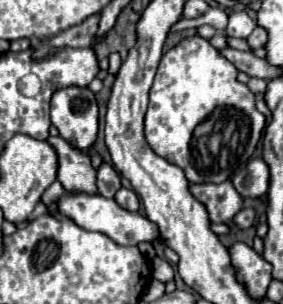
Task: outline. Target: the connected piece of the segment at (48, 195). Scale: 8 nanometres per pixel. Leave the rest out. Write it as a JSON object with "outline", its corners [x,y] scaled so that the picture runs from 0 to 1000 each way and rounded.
{"outline":[[[187,599],[166,625],[159,625],[159,638],[152,638],[152,671],[159,678],[173,678],[173,671],[187,671],[187,664],[201,664],[216,645],[230,638],[230,625],[223,625],[223,612],[208,605],[208,599]]]}

